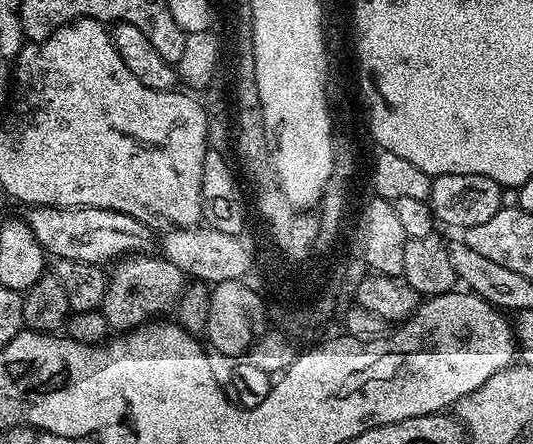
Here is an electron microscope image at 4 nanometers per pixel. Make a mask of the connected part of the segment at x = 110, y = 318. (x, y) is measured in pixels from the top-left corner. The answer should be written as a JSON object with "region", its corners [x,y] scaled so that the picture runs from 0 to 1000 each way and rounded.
{"region":[[[244,574],[229,579],[210,599],[203,617],[205,644],[189,678],[188,705],[195,709],[206,743],[240,745],[300,716],[315,700],[330,698],[340,662],[351,640],[347,615],[311,588],[308,577]]]}

